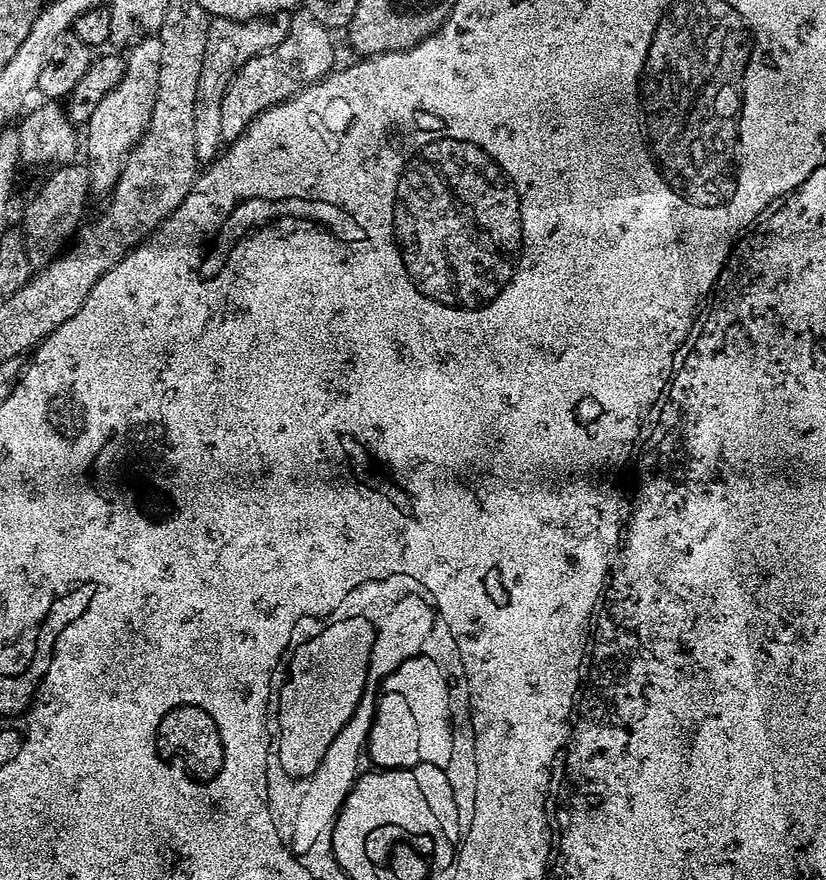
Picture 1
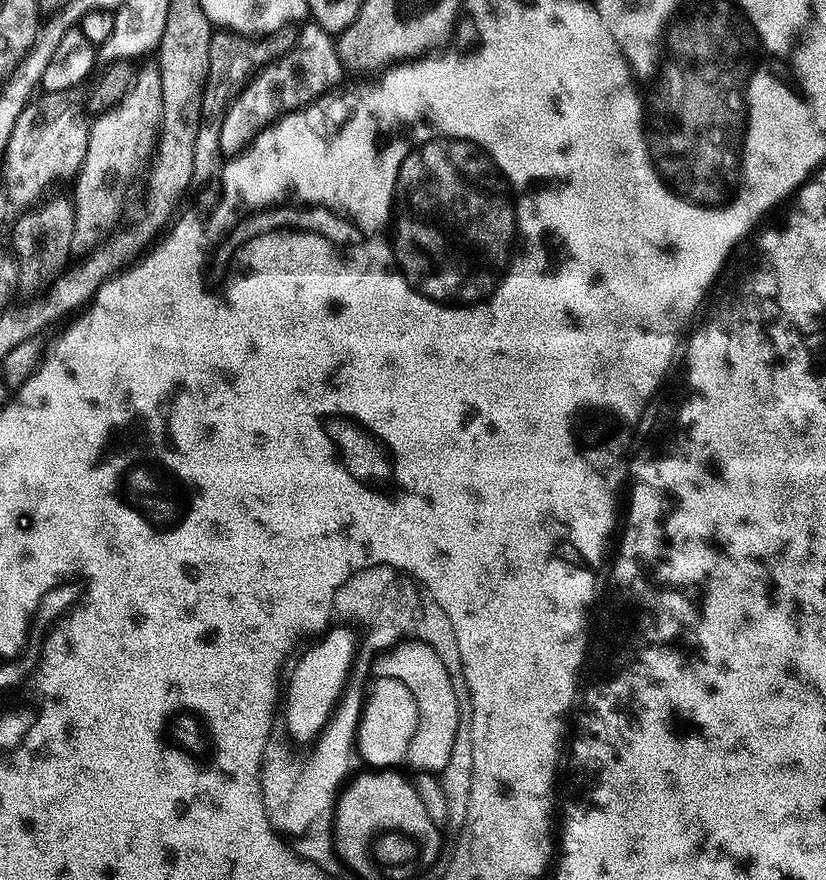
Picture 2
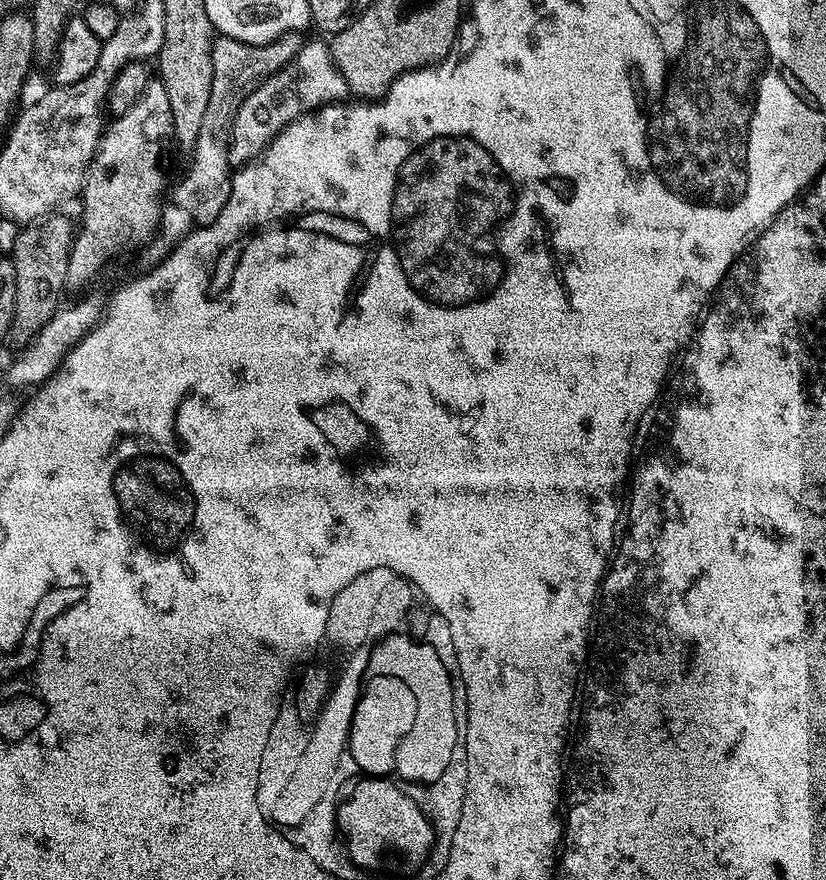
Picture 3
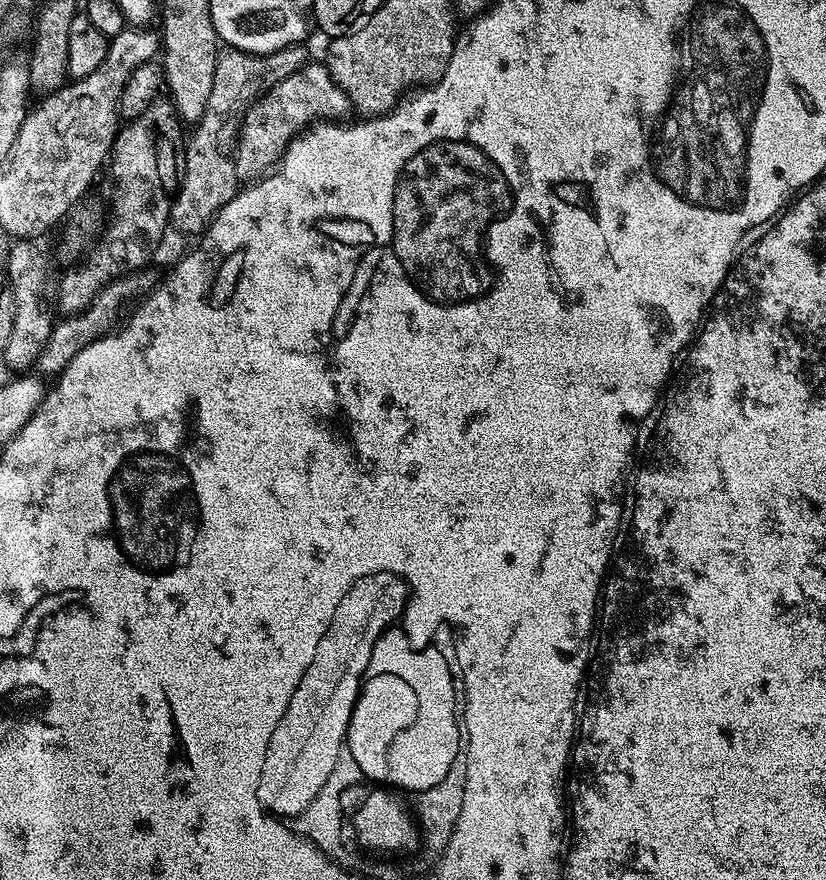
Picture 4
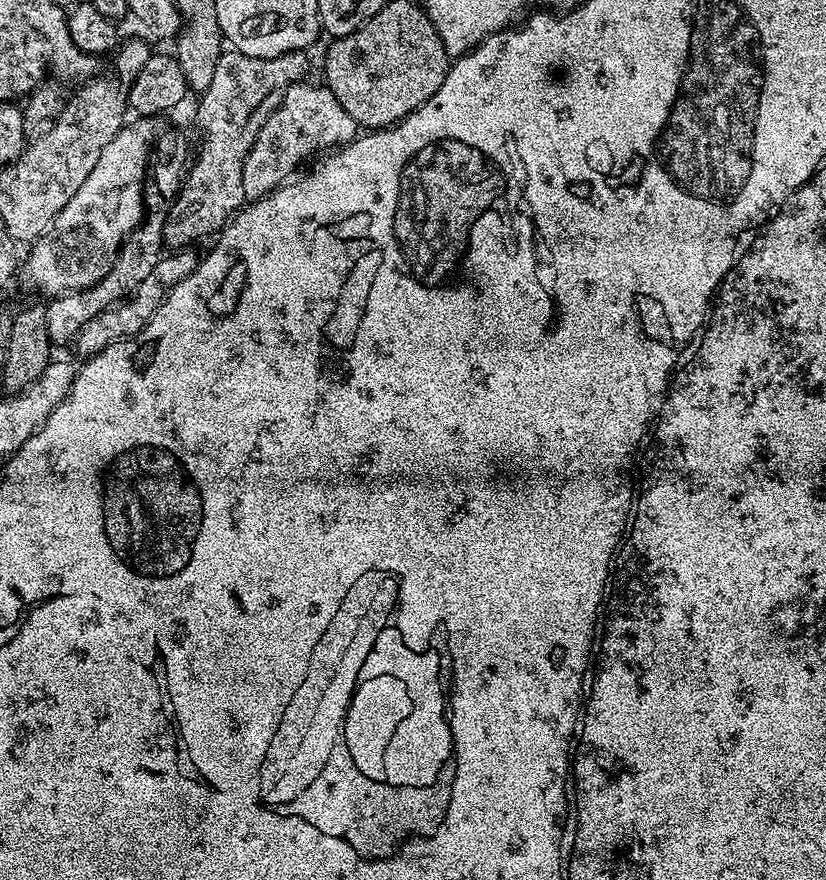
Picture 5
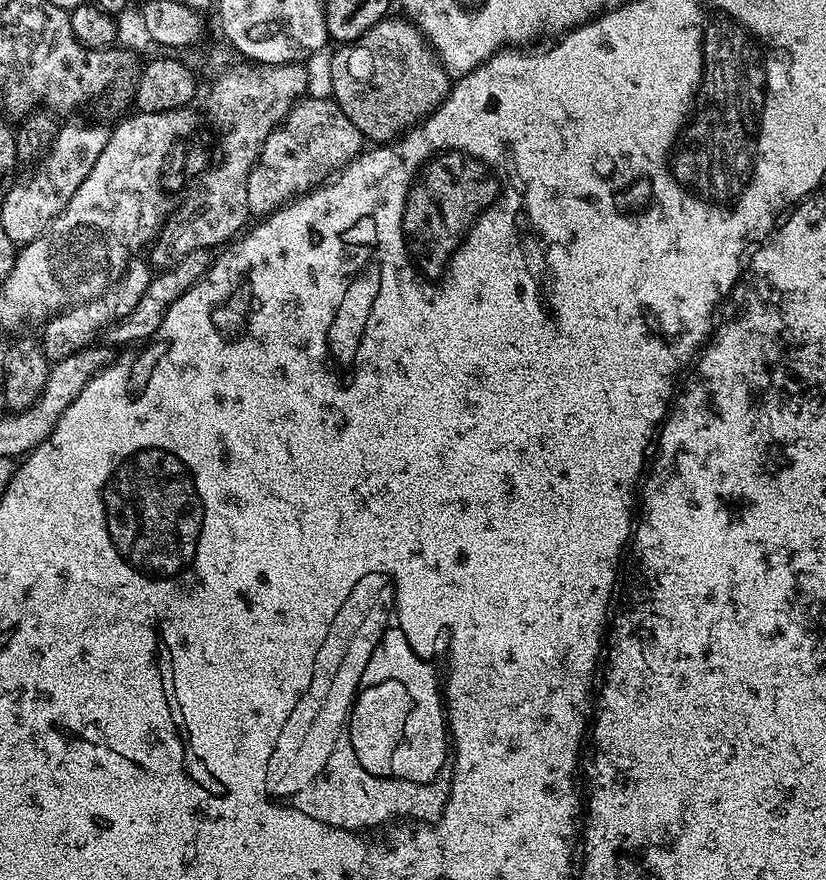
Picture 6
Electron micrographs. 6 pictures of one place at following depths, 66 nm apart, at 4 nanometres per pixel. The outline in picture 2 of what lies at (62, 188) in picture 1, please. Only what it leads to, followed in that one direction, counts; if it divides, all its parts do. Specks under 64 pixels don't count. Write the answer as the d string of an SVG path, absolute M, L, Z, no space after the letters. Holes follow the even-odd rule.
M45 199L43 202L29 207L16 220L12 228L11 251L16 257L18 266L19 291L25 292L28 298L36 298L53 284L60 273L69 267L68 259L74 256L74 222L76 209L73 201Z

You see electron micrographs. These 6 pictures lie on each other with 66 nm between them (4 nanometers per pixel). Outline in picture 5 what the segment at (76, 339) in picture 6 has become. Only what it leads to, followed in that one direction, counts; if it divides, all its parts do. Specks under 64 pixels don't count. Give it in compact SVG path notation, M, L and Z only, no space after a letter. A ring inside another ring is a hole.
M153 199L147 201L147 212L138 231L120 245L120 253L116 255L116 261L112 263L112 268L106 274L106 278L102 278L97 284L81 292L70 292L66 296L58 296L47 301L44 308L46 334L53 346L71 345L86 322L90 322L92 318L96 318L113 305L127 300L135 289L142 285L142 281L147 278L154 265L159 262L162 247L165 245L164 217L166 208L159 199Z

